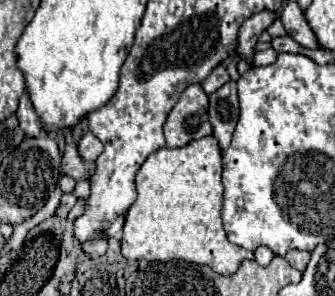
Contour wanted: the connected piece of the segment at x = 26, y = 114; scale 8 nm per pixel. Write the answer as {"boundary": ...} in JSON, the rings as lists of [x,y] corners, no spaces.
{"boundary":[[[24,92],[22,98],[20,98],[20,106],[18,106],[16,116],[18,116],[18,124],[20,124],[20,128],[24,130],[26,138],[34,138],[34,136],[40,136],[40,134],[44,132],[44,130],[42,130],[42,124],[40,124],[40,118],[38,118],[38,114],[34,112],[32,102],[30,102],[30,98],[28,98],[26,92]]]}

